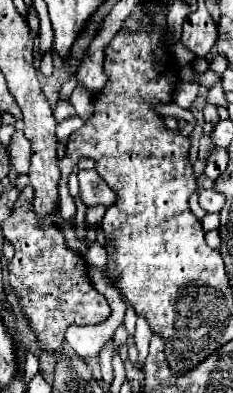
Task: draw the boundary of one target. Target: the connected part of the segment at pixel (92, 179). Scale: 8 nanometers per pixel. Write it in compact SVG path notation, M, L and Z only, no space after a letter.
M96 169L78 171L78 181L80 181L80 197L88 207L92 205L112 207L116 203L116 193L104 183L104 179L98 175Z

